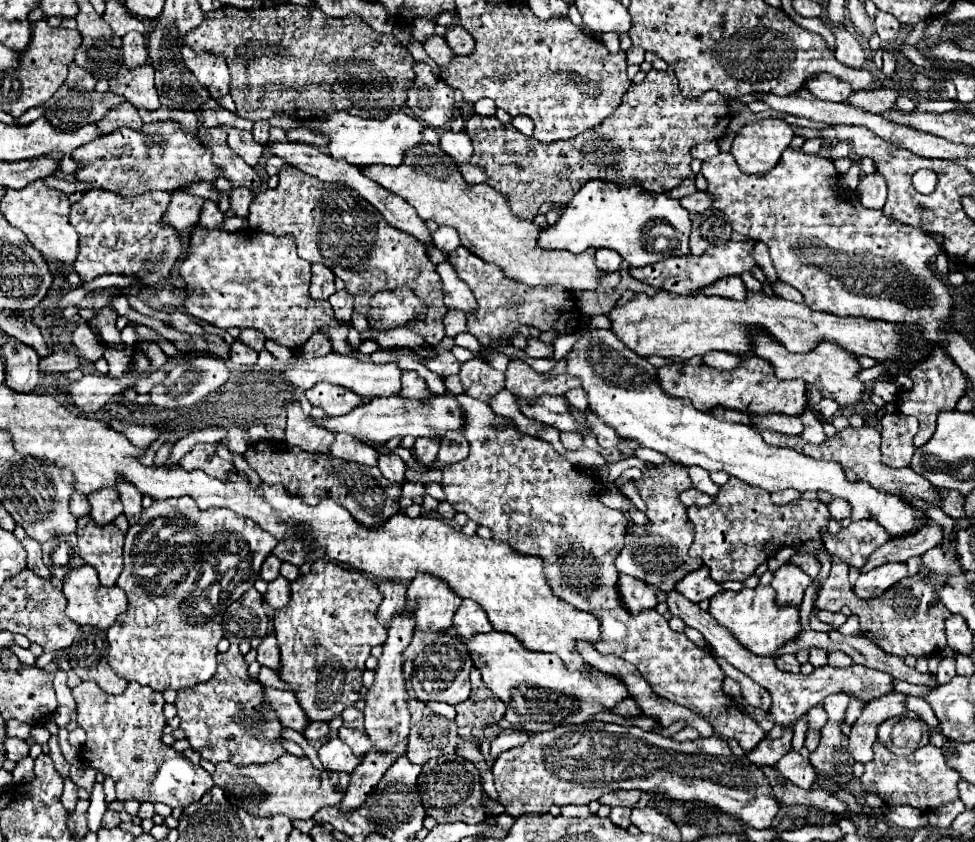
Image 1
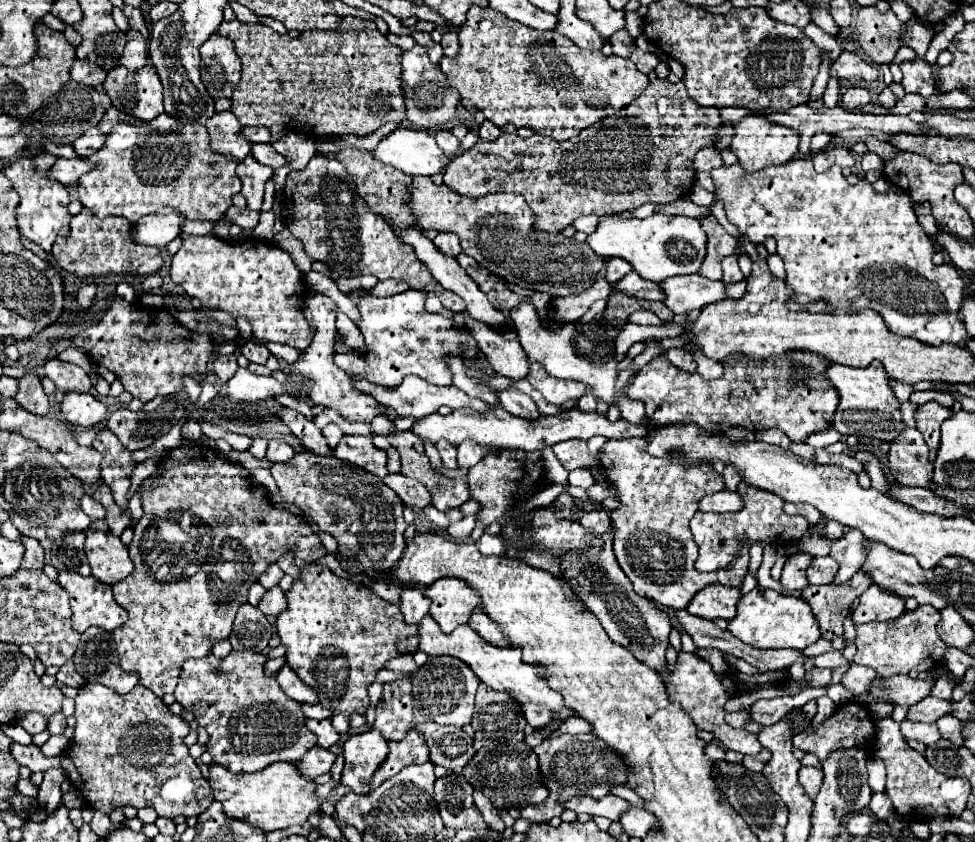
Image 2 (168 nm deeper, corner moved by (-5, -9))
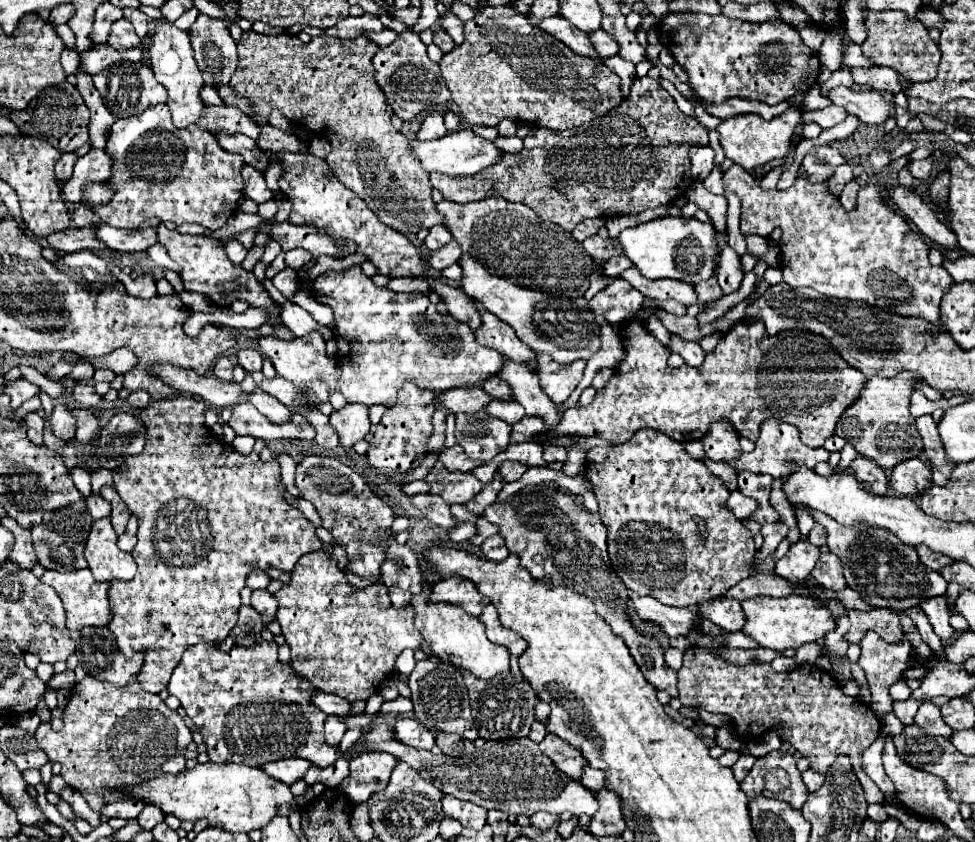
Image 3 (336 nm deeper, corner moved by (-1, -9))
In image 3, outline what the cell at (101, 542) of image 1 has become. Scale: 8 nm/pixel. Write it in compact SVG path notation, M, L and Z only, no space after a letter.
M109 517L93 521L85 543L85 559L95 581L113 581L113 579L133 579L137 565L131 553L125 553L117 547L117 533L111 527Z

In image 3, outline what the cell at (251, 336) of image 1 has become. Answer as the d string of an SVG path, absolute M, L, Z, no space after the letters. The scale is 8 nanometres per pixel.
M239 349L237 361L239 361L239 365L245 367L247 371L261 371L263 357L261 357L261 353L255 351L255 349Z

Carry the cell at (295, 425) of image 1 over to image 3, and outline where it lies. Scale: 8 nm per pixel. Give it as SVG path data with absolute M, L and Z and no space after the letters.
M257 389L253 395L251 395L251 399L249 399L253 405L255 405L255 409L261 413L261 415L265 415L269 421L273 421L273 423L287 423L289 421L289 407L285 407L283 403L279 403L275 397L271 397L269 393L265 393L265 391L261 391L261 389Z

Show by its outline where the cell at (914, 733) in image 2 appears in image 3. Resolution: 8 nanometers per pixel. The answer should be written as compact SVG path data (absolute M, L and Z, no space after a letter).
M931 701L921 703L915 723L919 729L923 729L925 733L933 733L933 735L943 735L943 737L951 737L953 729L949 729L949 725L941 719L939 715L939 707Z

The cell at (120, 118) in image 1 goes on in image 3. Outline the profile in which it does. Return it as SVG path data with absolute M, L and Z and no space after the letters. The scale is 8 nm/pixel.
M63 153L63 155L61 155L61 159L57 161L57 165L55 165L55 175L57 175L59 185L71 177L75 159L77 159L77 155L75 155L75 153Z

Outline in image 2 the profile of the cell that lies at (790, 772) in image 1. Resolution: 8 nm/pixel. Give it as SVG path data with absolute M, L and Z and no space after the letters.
M801 767L799 769L799 783L805 787L807 795L815 799L819 793L819 787L823 783L823 769L821 767Z

